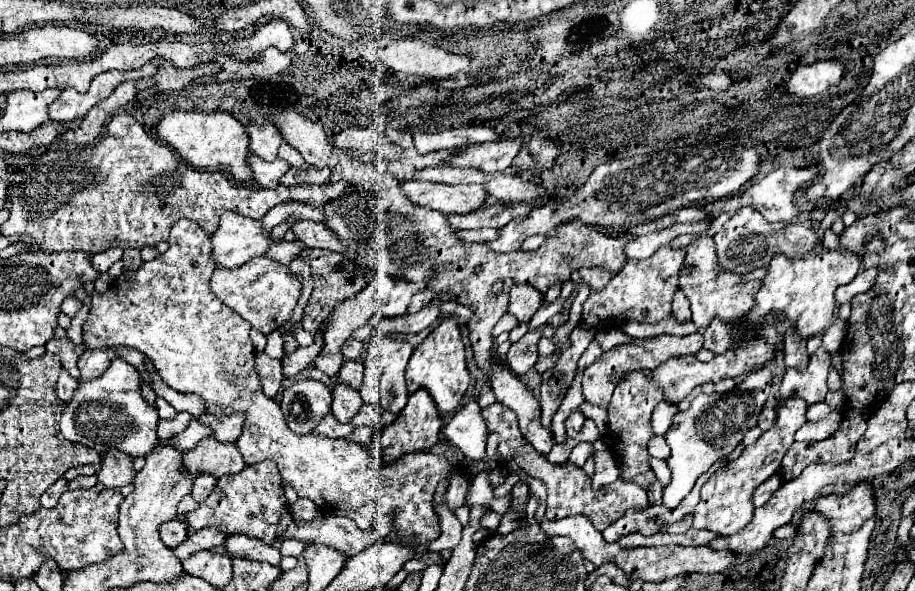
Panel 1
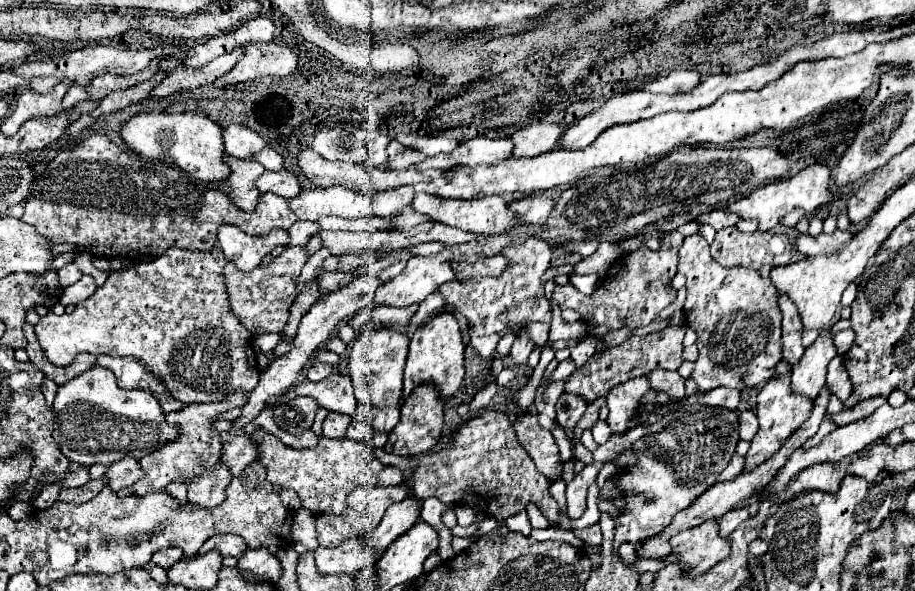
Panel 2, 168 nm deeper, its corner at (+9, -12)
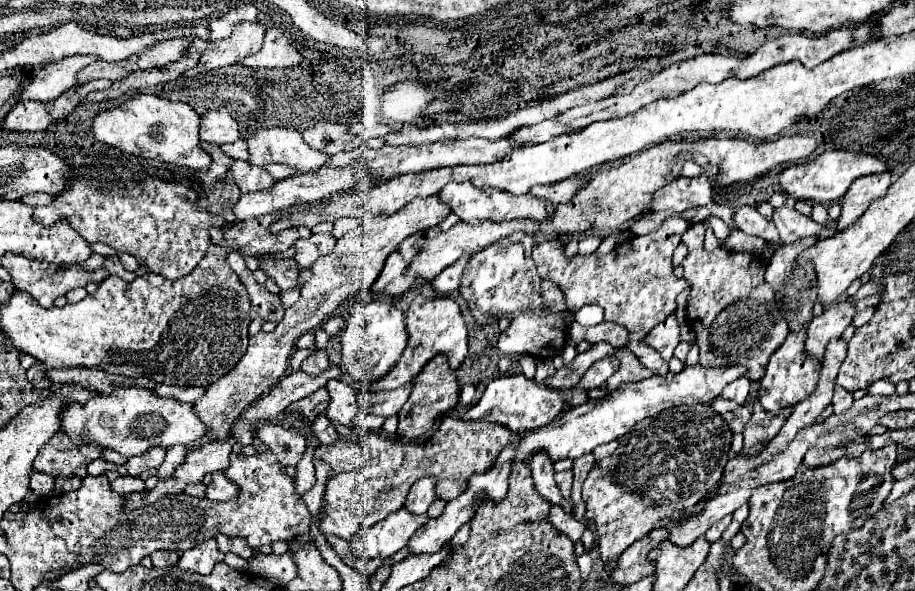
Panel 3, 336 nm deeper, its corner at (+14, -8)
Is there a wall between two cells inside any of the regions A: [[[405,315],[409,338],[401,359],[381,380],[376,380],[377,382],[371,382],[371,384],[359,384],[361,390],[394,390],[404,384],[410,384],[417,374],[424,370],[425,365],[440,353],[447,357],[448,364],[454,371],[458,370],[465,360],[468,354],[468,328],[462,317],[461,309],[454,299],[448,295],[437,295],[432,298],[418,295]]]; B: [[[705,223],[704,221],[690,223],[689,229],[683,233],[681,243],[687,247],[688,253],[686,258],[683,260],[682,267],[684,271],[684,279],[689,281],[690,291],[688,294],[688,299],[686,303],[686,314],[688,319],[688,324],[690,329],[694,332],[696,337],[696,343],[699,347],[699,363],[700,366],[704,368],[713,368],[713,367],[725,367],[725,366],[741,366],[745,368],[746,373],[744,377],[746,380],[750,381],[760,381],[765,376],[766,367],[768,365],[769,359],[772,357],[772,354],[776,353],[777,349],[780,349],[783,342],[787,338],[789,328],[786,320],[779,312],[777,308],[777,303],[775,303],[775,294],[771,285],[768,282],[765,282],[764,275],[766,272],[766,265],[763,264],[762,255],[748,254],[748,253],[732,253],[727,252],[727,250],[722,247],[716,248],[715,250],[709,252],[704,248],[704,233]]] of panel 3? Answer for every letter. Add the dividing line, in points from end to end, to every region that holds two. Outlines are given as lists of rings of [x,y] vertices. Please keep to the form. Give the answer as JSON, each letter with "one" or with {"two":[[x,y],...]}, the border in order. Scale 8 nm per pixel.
{"A":"one","B":"one"}

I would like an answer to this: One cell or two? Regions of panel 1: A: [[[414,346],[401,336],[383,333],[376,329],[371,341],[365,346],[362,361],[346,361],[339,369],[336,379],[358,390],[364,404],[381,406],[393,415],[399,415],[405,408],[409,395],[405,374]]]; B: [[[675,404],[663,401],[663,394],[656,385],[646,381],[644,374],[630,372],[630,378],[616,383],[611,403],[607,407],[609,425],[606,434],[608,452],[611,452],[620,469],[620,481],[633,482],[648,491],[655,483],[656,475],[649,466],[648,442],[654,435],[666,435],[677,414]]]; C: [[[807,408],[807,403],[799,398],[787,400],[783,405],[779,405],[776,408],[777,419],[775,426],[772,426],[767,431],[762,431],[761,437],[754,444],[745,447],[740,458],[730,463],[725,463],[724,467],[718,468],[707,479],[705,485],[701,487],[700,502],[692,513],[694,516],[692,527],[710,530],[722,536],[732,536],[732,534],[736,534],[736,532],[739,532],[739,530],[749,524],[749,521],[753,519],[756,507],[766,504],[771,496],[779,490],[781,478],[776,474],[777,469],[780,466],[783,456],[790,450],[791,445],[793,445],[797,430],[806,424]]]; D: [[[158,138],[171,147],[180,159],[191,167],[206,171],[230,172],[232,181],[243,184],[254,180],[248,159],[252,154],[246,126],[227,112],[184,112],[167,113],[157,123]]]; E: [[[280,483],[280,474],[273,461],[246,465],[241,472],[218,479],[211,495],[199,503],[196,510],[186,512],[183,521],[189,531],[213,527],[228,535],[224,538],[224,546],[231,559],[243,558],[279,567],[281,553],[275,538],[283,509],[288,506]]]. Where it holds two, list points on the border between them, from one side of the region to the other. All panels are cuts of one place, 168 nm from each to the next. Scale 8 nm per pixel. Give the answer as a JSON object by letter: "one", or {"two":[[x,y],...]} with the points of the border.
{"A":{"two":[[362,361],[363,379],[358,387],[358,391]]},"B":{"two":[[662,401],[651,412],[651,427],[654,434]]},"C":{"two":[[775,474],[773,473],[767,478],[752,494],[752,501],[756,506]]},"D":"one","E":{"two":[[228,535],[251,535],[262,539],[267,544],[275,544]]}}

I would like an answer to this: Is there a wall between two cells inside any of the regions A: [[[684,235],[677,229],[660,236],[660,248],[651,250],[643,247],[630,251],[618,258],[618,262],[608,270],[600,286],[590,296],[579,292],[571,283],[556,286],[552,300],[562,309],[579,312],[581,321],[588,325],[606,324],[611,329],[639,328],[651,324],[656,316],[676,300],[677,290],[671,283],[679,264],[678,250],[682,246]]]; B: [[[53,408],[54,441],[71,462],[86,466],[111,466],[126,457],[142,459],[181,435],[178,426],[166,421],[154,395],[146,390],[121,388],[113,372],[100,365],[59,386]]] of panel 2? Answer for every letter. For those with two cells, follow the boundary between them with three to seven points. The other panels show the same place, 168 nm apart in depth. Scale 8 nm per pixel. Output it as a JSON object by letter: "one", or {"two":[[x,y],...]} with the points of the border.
{"A":"one","B":"one"}

